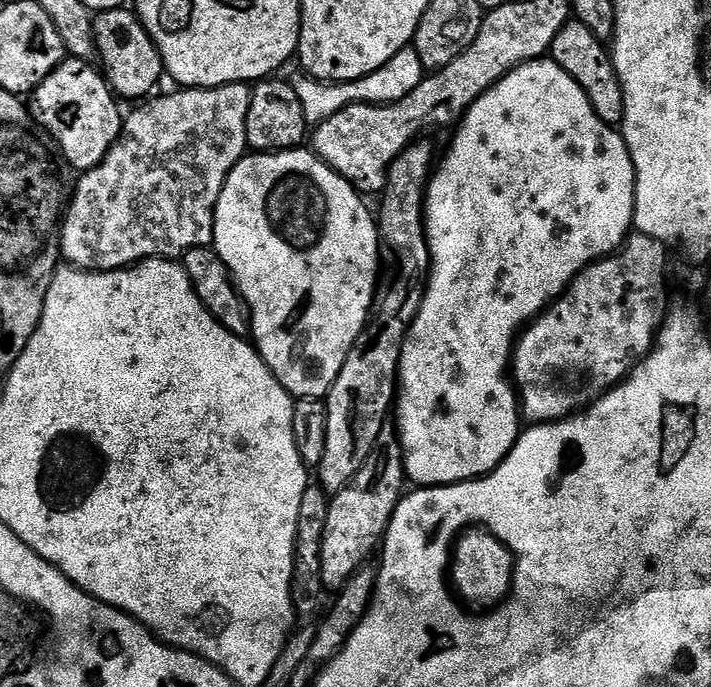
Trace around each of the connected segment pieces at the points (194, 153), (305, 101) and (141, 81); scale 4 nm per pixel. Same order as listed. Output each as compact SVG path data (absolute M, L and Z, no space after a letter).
M223 84L217 88L184 88L176 91L180 92L172 92L169 96L157 95L155 98L133 107L136 109L129 116L127 113L123 117L120 135L113 140L112 147L105 152L100 163L83 173L77 184L75 181L60 226L60 254L69 265L89 272L115 272L118 268L127 268L133 264L138 264L141 260L180 258L192 248L206 248L213 243L212 235L216 225L218 198L222 194L230 170L234 170L234 166L244 157L248 148L246 142L246 110L250 110L252 88L248 84Z
M409 46L403 48L398 54L394 54L394 58L390 58L390 62L386 62L386 66L374 70L374 74L366 74L357 80L333 84L323 80L314 80L307 74L300 74L300 77L295 77L291 83L294 86L294 94L298 94L298 102L302 102L302 114L306 114L306 122L310 126L315 126L321 124L326 118L330 118L330 114L338 114L338 110L351 104L393 104L398 102L402 98L406 98L406 94L410 94L410 90L414 90L414 86L421 84L425 75L426 70L418 58L415 47Z
M123 7L95 13L92 26L98 64L104 79L108 81L108 87L121 101L140 102L151 97L157 91L155 88L159 86L160 79L165 79L166 73L160 52L135 11Z

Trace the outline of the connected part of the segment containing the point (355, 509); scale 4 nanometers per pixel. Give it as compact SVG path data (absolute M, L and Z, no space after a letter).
M386 422L378 434L378 442L370 450L366 462L355 478L335 493L328 501L326 528L322 534L322 578L325 589L339 590L359 568L369 563L368 555L377 551L384 539L390 518L398 506L400 497L405 495L406 473L404 452L400 449L400 436L396 425Z

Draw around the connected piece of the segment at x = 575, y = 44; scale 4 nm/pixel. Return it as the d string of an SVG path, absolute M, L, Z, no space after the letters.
M569 19L568 24L558 30L558 38L554 38L550 58L558 66L562 66L562 70L566 70L566 74L570 74L570 78L574 78L578 86L582 86L586 98L590 98L590 106L594 106L594 114L598 114L602 122L613 126L623 125L624 91L614 70L611 51L601 37L595 36L579 20Z

